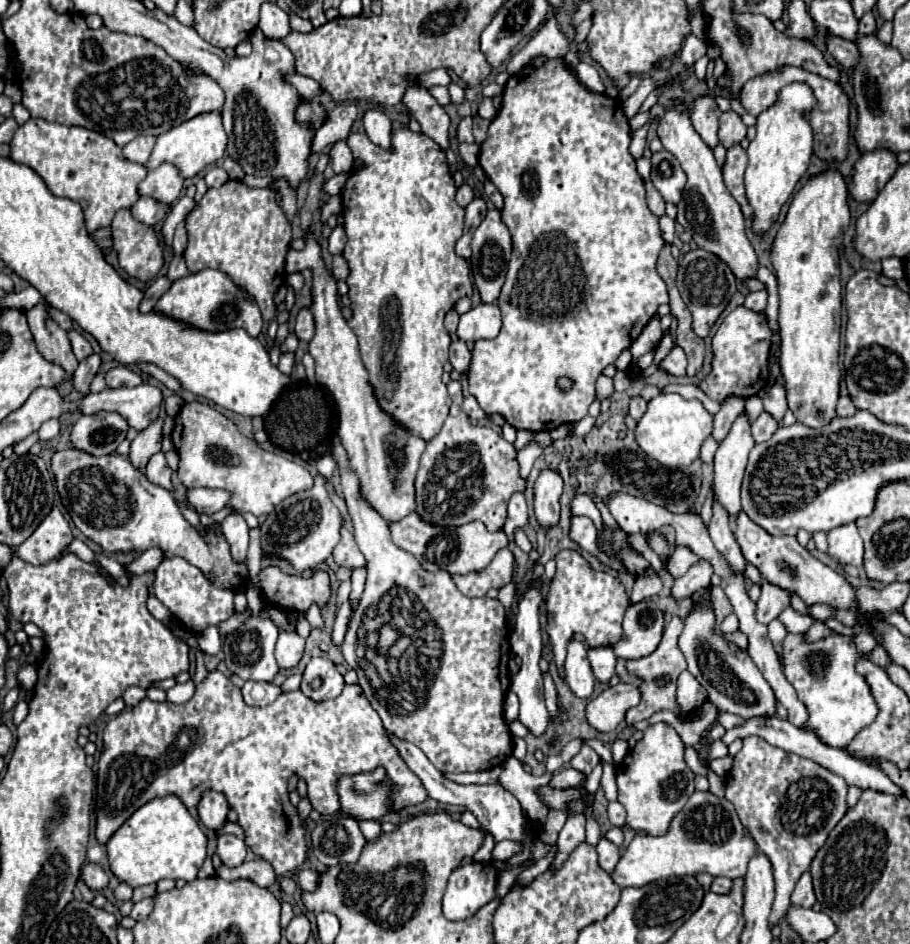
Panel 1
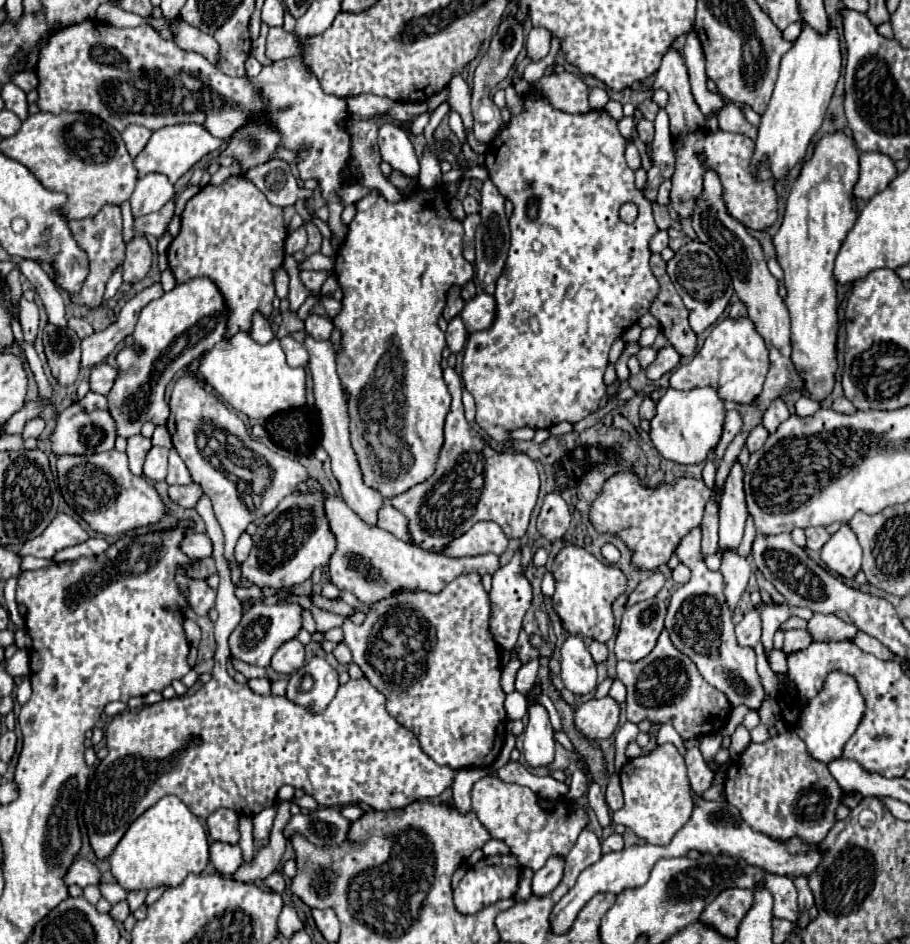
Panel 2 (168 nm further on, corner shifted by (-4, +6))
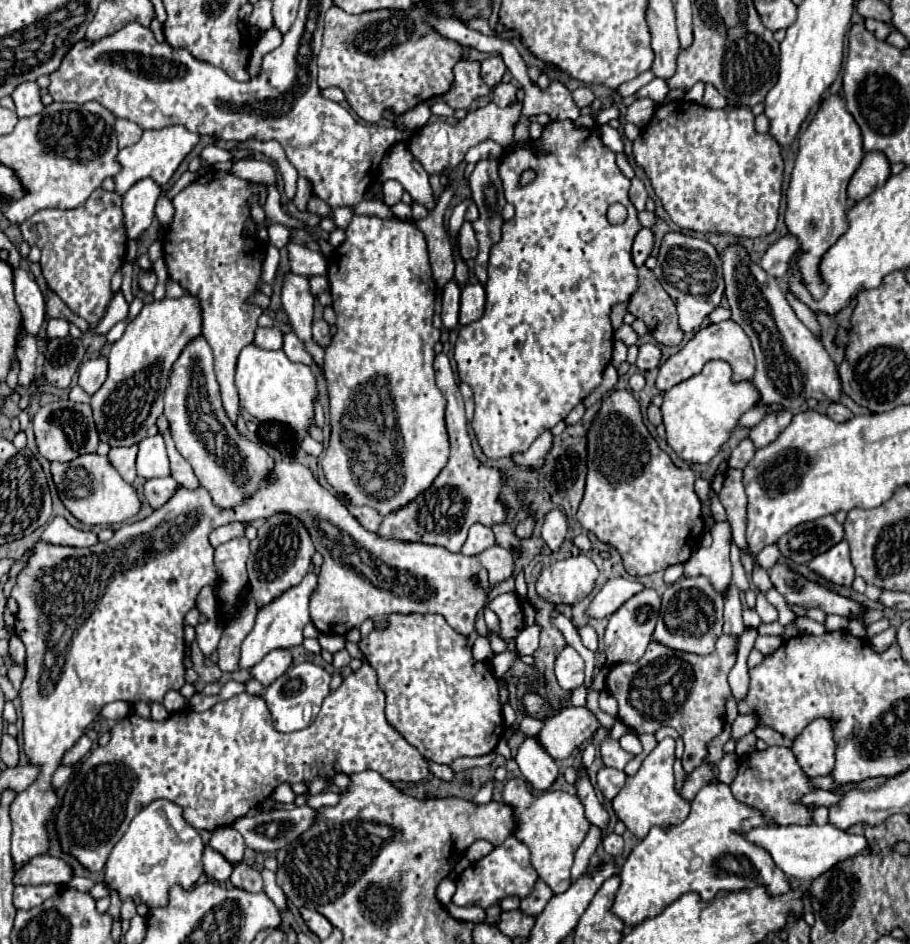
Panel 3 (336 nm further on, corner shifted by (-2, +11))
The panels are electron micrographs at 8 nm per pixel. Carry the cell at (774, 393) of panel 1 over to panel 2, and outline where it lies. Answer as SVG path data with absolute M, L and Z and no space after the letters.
M778 398L778 400L774 400L774 402L770 404L770 408L766 408L766 412L764 412L764 416L762 416L762 424L764 424L764 428L772 434L772 432L776 432L776 428L778 428L788 416L790 416L790 412L788 412L784 400Z

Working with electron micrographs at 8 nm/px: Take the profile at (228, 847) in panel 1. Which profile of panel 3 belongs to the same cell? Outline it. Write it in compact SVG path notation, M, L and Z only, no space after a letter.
M212 847L204 849L204 875L216 883L226 883L232 873L232 865Z

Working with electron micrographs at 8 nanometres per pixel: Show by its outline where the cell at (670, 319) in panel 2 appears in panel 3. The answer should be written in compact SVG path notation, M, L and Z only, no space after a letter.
M646 267L638 269L638 291L632 295L628 311L646 323L648 333L660 345L680 345L684 333L678 327L676 305Z

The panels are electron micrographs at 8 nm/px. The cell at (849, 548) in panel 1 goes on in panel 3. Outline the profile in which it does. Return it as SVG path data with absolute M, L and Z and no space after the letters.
M842 541L842 543L834 545L830 551L818 555L816 559L812 559L808 563L808 569L818 573L820 577L824 577L830 583L850 587L854 581L854 567L850 563L848 543Z

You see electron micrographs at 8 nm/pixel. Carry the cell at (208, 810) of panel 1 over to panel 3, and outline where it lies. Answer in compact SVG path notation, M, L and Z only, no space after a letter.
M216 827L212 831L210 847L214 851L220 851L220 855L224 855L228 859L228 863L232 863L232 865L242 863L244 851L246 851L242 835L232 827Z

